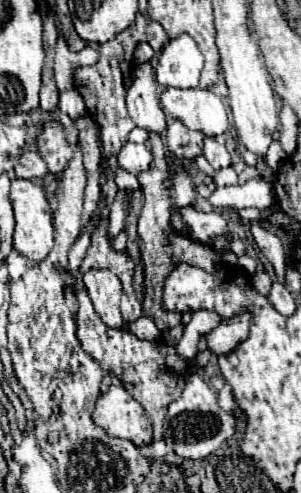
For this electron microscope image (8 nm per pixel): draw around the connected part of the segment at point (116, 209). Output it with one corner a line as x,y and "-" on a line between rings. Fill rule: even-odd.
119,191
113,205
111,205
111,213
109,213
109,225
107,225
107,235
109,239
115,239
125,225
125,217
127,217
127,205
125,205
127,193

